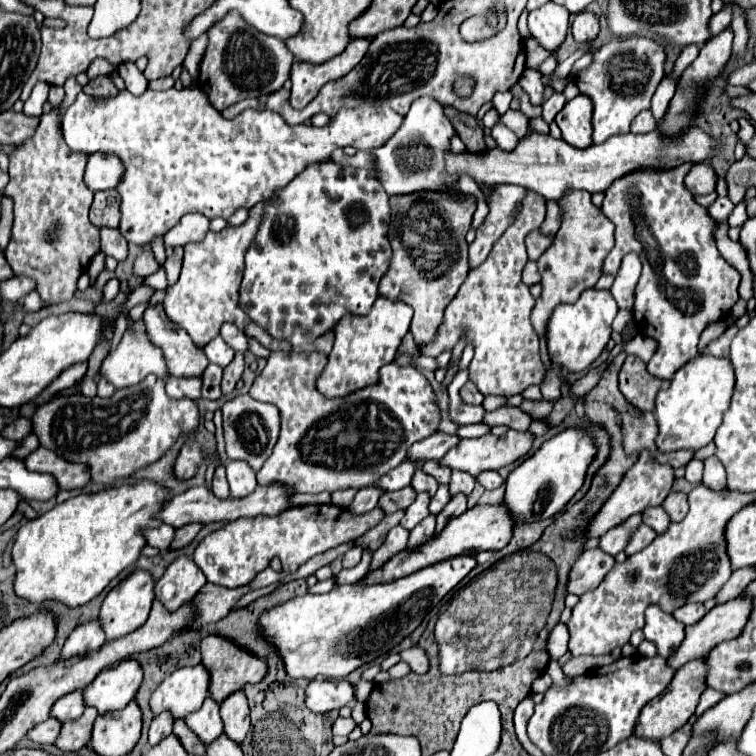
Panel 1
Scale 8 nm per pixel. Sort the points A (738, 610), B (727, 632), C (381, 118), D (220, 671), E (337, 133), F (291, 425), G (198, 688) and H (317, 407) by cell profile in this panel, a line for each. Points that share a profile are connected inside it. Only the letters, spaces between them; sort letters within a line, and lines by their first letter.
A B
C E
D
F H
G

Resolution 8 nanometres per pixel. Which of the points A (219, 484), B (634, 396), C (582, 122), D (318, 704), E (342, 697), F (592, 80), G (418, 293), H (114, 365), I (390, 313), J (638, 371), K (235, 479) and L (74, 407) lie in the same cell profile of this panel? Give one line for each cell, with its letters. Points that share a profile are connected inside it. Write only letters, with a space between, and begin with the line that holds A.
A
B J
C
D E
F
G
H
I
K
L

